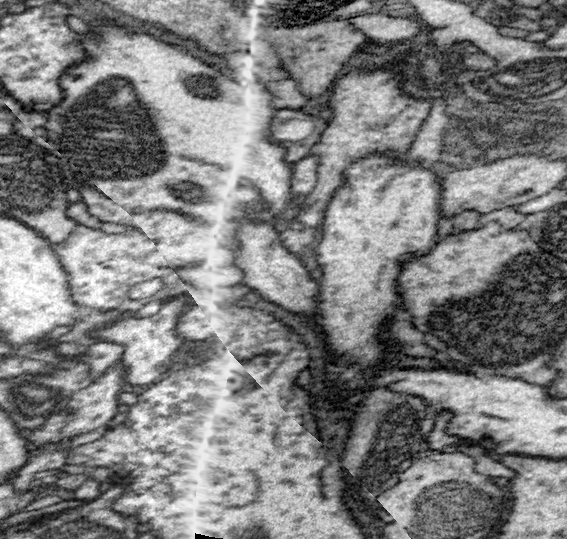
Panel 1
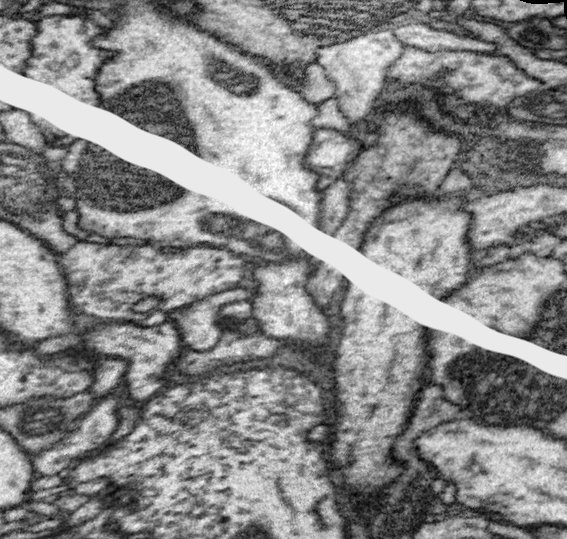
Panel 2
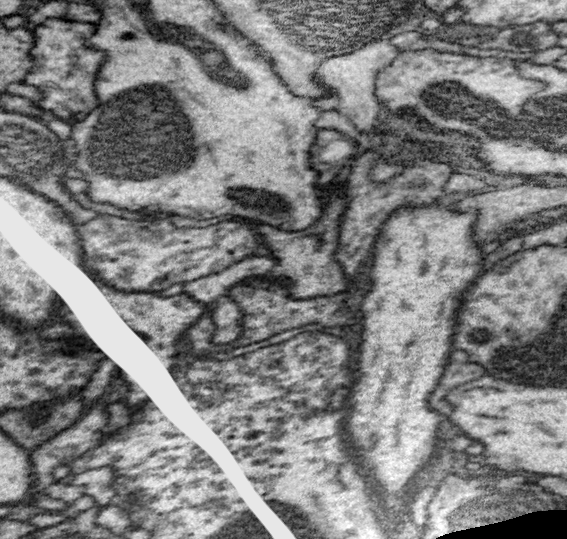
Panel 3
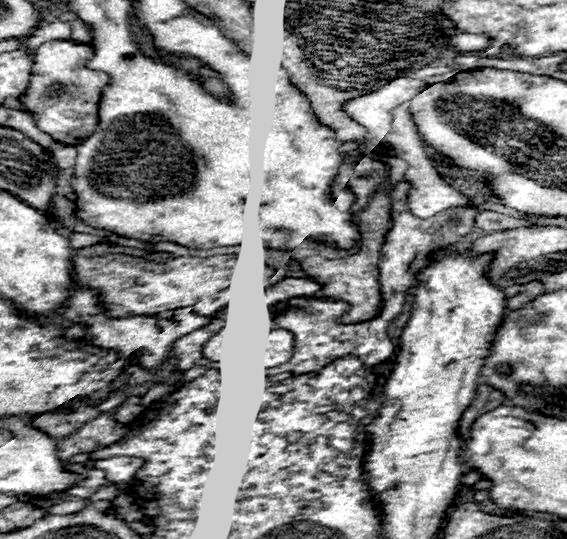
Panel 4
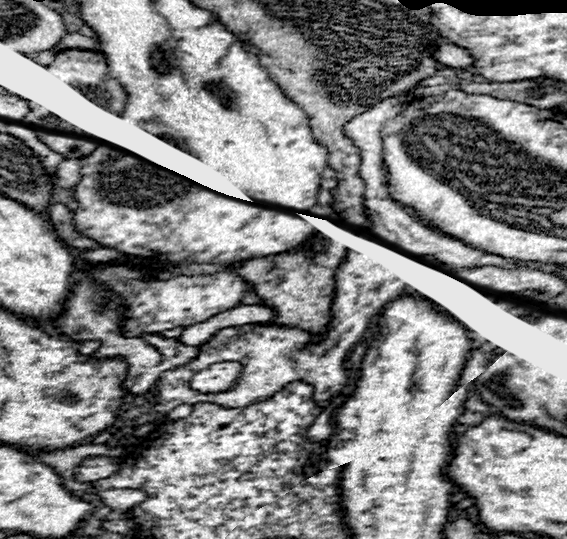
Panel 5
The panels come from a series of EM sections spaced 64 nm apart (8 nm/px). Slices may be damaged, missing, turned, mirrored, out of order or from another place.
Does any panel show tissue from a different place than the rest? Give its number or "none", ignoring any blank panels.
none

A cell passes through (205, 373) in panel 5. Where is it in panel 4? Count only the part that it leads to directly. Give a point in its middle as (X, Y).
(274, 349)

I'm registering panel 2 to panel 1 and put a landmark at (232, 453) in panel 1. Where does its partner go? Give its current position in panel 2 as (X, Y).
(236, 473)

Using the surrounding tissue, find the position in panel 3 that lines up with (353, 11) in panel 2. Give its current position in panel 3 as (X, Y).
(352, 19)

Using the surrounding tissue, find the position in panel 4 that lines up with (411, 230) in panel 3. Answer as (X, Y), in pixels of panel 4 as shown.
(447, 258)

